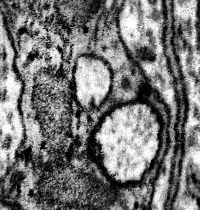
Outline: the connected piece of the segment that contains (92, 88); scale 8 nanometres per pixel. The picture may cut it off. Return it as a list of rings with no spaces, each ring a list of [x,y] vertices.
[[[80,55],[74,69],[74,97],[82,109],[100,107],[110,93],[110,67],[94,55]]]

